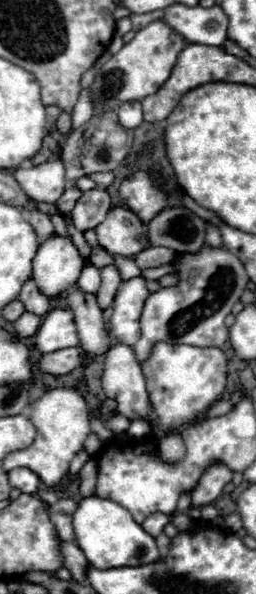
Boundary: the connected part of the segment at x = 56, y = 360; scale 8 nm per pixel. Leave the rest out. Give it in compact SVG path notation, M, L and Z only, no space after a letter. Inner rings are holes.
M69 347L69 349L59 349L53 353L47 353L41 357L39 367L45 373L51 375L65 375L69 371L73 371L75 367L79 367L83 363L83 355L79 347Z

